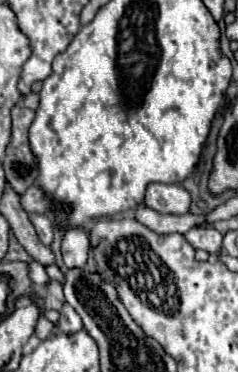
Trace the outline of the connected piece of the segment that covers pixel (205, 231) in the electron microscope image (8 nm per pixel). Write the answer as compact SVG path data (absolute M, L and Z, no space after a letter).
M194 227L184 237L194 249L204 249L208 253L214 253L222 247L222 233L214 227Z

